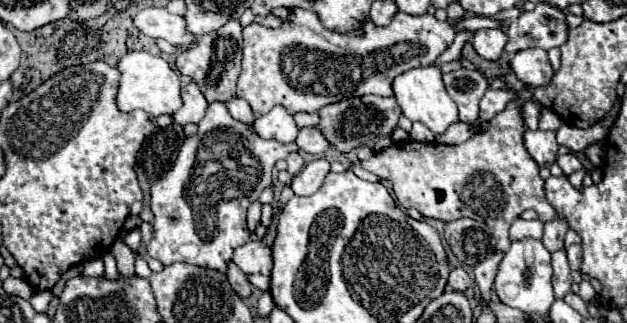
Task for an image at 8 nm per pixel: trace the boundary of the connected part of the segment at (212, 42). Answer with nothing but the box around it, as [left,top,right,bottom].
[176,20,242,102]

